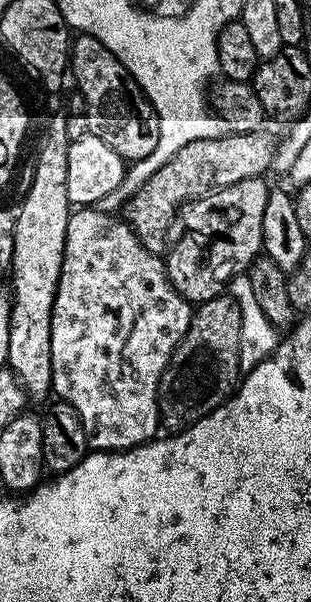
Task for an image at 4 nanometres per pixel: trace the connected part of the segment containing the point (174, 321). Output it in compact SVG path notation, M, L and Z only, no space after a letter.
M77 207L70 212L65 239L63 267L57 284L57 294L53 304L51 355L53 356L53 387L52 392L71 407L79 415L83 423L83 431L89 440L88 448L102 453L112 453L123 449L133 449L136 445L144 445L158 436L159 414L157 411L157 384L175 351L175 347L187 335L187 327L193 318L194 306L185 300L179 291L169 282L165 273L165 262L158 254L147 251L143 243L134 235L132 227L124 220L119 221L109 213L100 213L97 207Z

